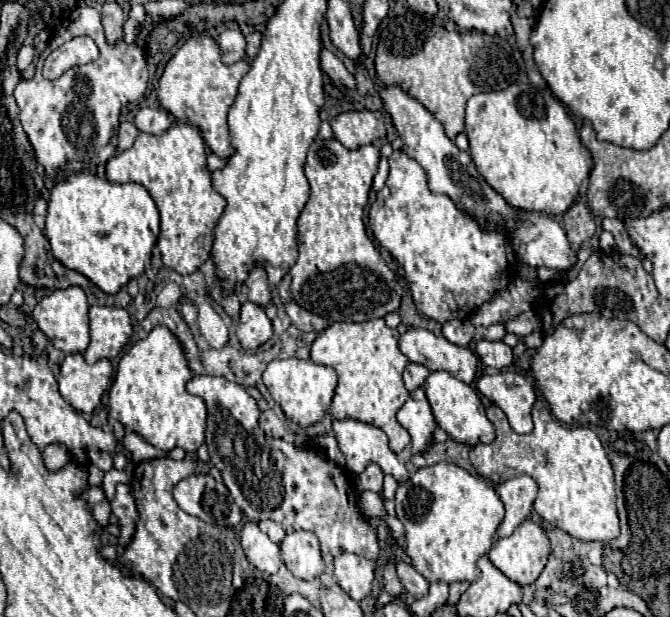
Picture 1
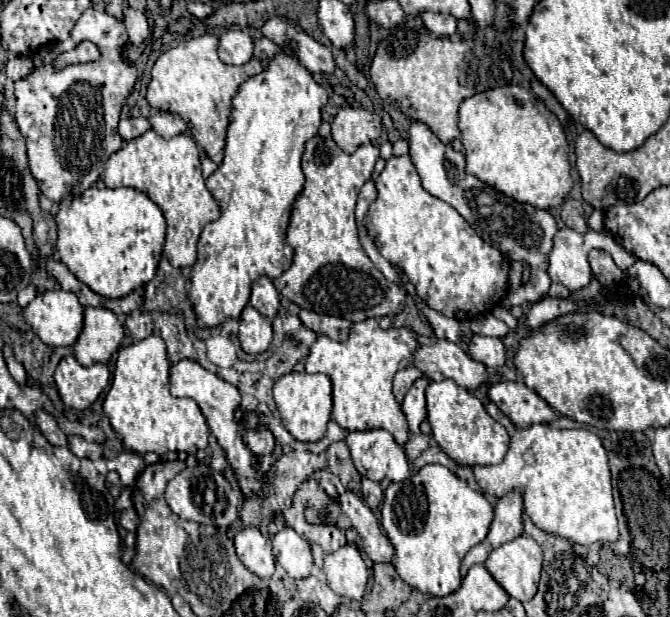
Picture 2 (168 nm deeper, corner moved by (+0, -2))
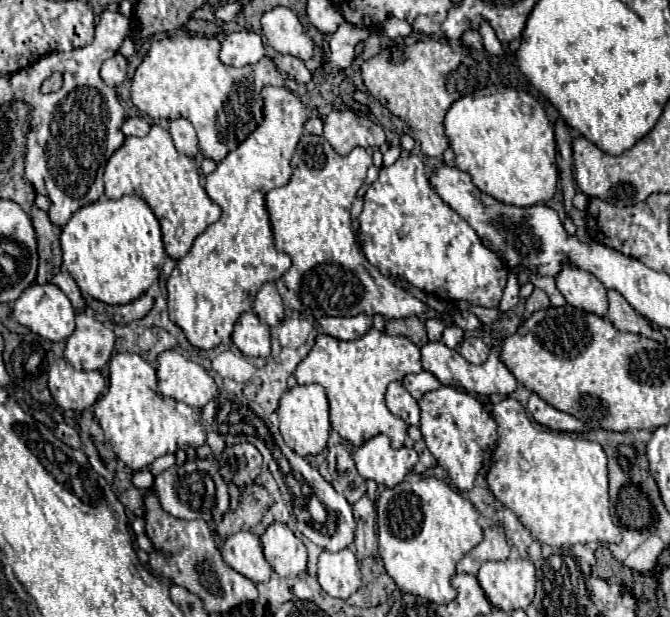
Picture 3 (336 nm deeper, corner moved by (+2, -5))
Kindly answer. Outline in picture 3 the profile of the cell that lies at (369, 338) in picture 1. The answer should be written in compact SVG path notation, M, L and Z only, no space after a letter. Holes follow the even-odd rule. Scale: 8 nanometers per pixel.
M370 328L362 338L352 342L342 342L332 336L318 334L314 348L298 364L294 376L298 384L316 382L326 388L332 428L344 440L352 442L358 448L364 440L376 434L386 434L394 448L402 448L408 424L388 410L384 394L390 382L402 380L406 374L414 372L422 372L420 348L406 336L390 336L386 332Z

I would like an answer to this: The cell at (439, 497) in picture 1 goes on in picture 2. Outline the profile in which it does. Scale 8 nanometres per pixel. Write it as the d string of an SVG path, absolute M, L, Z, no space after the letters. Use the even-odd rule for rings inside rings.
M424 465L412 477L390 483L384 491L380 523L394 547L392 565L400 579L420 593L446 597L460 587L460 561L468 549L486 539L492 515L484 493L470 489L446 467Z

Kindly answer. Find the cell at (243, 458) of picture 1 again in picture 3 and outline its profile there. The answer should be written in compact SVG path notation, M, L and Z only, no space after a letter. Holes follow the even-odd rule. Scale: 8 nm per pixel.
M166 350L158 356L158 390L188 406L202 408L206 402L218 398L220 390L214 378L196 362L180 352Z

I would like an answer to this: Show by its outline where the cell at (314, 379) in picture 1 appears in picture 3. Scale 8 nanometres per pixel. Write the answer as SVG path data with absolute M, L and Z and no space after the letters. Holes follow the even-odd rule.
M304 384L286 390L284 396L280 398L280 406L276 412L280 418L280 432L284 436L284 442L298 456L316 456L326 448L328 432L330 432L328 398L326 398L326 390L320 384Z

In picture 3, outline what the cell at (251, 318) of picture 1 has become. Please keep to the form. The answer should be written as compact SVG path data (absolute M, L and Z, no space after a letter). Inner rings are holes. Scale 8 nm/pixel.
M252 310L244 312L232 332L232 342L248 358L270 356L270 326L262 322Z

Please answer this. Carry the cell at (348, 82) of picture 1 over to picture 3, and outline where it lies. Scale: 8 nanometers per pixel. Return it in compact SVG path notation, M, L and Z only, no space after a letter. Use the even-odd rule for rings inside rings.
M282 6L268 10L262 16L262 34L280 54L290 54L300 60L310 60L314 54L312 38L304 32L296 14Z

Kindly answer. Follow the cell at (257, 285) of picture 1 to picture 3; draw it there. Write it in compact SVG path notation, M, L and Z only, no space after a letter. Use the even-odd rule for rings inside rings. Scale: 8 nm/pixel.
M272 282L264 284L254 300L254 312L264 320L268 326L276 326L284 318L284 306L282 298Z

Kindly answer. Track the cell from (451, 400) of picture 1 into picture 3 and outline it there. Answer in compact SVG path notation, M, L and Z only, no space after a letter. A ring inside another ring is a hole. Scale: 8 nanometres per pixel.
M440 386L434 392L426 392L418 404L422 416L420 430L428 450L436 456L458 490L470 490L498 440L496 422L474 396L452 386Z

